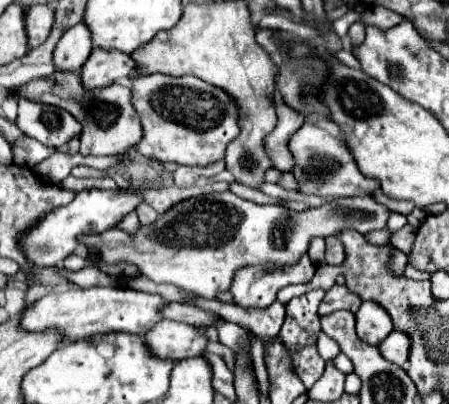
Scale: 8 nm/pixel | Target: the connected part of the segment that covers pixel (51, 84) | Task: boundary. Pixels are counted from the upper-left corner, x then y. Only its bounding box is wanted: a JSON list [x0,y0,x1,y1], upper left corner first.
[17,73,143,155]

